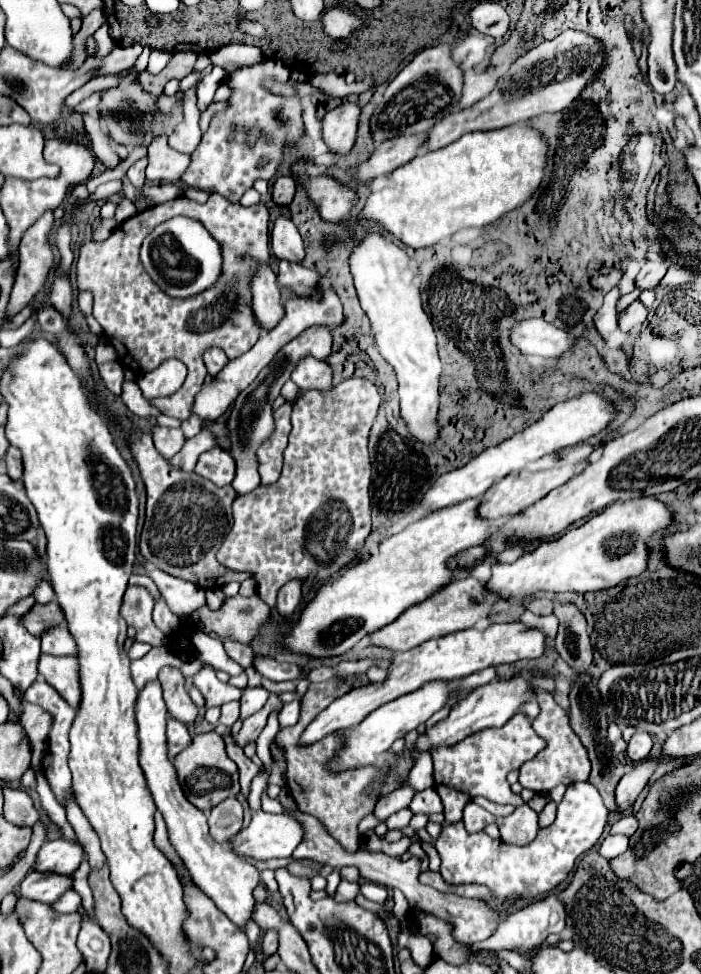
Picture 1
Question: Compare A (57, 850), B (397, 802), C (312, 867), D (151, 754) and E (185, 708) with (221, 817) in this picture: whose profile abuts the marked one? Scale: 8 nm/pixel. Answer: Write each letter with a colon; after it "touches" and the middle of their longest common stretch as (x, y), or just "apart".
A: apart
B: apart
C: apart
D: touches (211, 834)
E: apart

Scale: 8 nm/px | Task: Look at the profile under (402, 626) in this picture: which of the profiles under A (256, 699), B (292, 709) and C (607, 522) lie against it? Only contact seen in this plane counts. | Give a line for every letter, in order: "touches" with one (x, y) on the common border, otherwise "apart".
A: apart
B: apart
C: touches (490, 592)

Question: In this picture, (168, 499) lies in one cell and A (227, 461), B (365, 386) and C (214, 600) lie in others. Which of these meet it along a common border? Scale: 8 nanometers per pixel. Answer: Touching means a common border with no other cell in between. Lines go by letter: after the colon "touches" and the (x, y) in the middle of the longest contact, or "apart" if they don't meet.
A: touches (210, 481)
B: touches (221, 544)
C: touches (211, 588)

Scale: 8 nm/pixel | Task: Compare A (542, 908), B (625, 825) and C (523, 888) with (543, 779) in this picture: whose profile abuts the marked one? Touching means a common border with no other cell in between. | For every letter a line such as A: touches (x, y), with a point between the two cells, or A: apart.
A: apart
B: apart
C: touches (577, 782)

